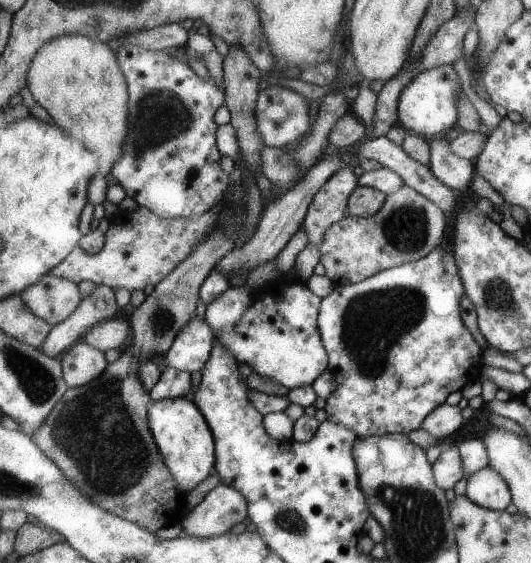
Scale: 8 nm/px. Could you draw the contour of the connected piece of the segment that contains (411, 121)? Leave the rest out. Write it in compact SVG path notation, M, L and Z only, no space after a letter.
M442 65L430 68L416 74L414 80L400 90L396 114L397 124L406 132L412 132L422 136L442 134L449 130L457 122L458 94L462 94L459 77L452 65Z

